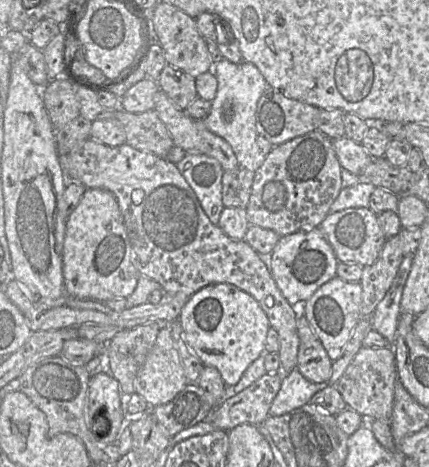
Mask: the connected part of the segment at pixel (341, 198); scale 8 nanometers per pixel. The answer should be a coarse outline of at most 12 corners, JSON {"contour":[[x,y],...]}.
{"contour":[[342,167],[342,186],[330,213],[369,207],[375,185]]}

